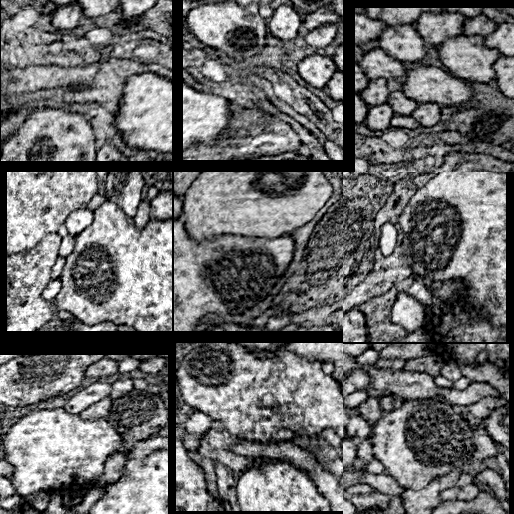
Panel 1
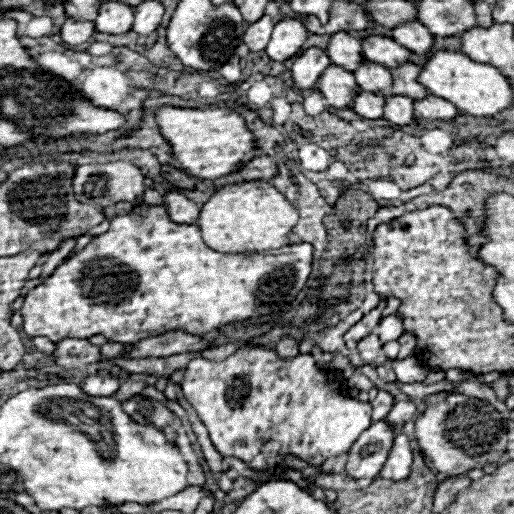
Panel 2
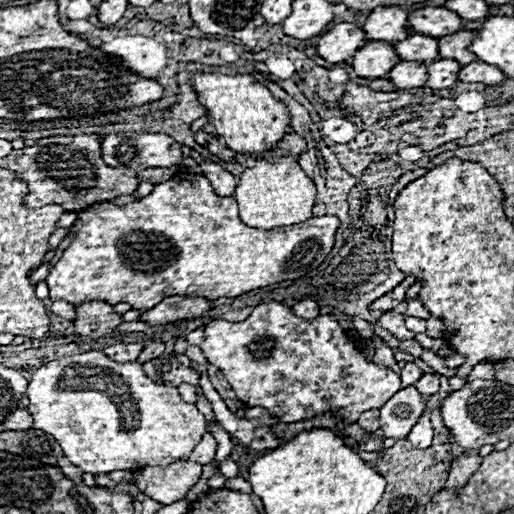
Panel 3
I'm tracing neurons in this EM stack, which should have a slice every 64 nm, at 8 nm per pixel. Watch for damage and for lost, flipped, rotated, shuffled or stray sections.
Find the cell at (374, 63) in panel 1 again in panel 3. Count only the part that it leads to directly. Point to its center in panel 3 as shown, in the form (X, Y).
(437, 21)

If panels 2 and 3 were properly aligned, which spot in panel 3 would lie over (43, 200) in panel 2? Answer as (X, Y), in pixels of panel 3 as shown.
(72, 161)

